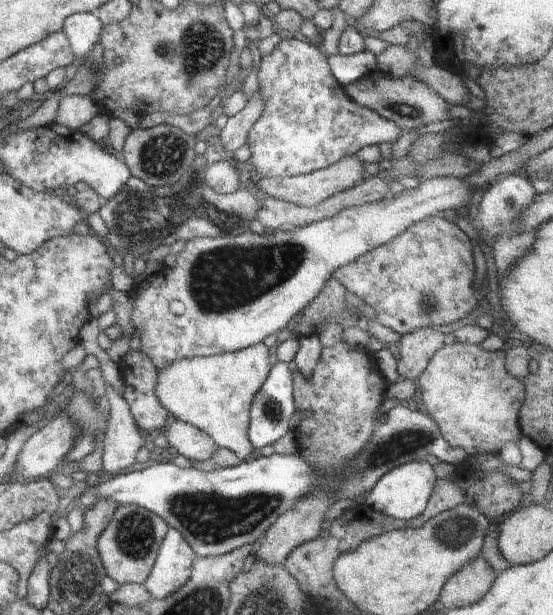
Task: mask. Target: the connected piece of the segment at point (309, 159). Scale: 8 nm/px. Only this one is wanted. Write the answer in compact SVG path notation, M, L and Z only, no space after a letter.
M282 35L272 52L261 58L259 70L253 75L263 100L263 109L247 136L253 177L291 177L307 175L354 156L362 147L396 142L404 132L393 122L382 118L371 108L356 104L332 74L328 57L319 43L304 42L291 35Z

